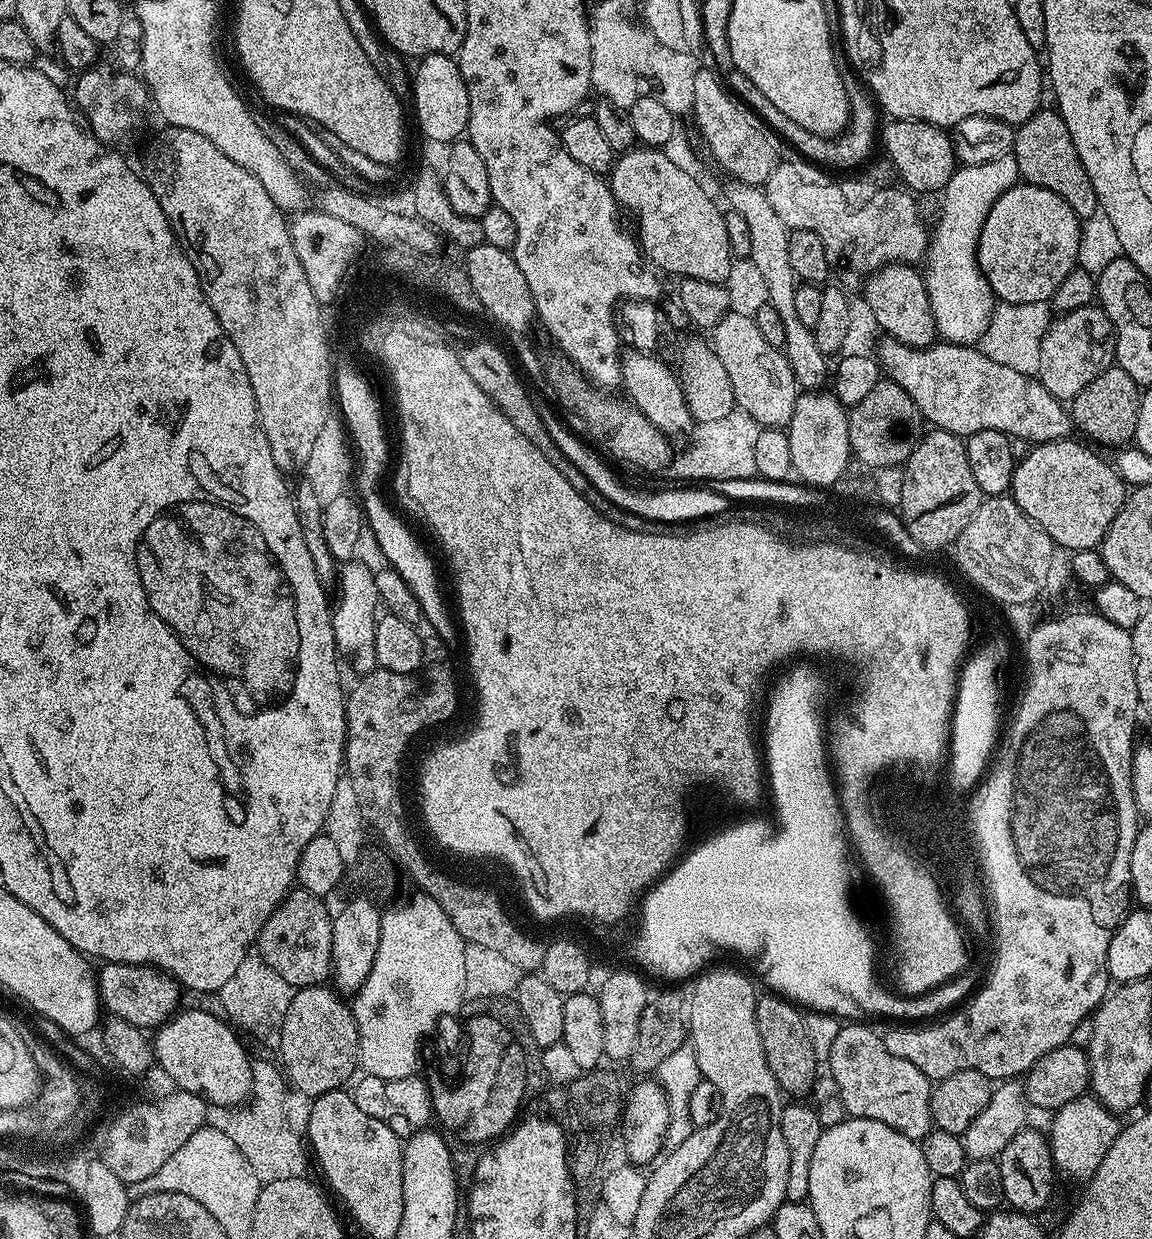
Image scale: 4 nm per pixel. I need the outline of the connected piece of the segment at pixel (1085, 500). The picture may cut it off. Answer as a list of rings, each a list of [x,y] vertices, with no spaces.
[[[1076,438],[1037,444],[1029,447],[1028,451],[1017,459],[1016,469],[1012,471],[1012,501],[1032,519],[1032,523],[1040,531],[1051,538],[1053,545],[1060,547],[1061,544],[1068,548],[1069,553],[1087,548],[1099,549],[1110,522],[1114,522],[1118,510],[1124,505],[1126,495],[1124,479],[1116,472],[1115,467],[1109,461],[1107,464],[1098,453],[1091,452],[1087,443],[1084,444],[1079,444]]]

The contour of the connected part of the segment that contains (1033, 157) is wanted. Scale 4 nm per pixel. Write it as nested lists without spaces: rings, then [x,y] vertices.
[[[1041,107],[1026,123],[1015,129],[1011,151],[1016,155],[1020,180],[1058,194],[1058,198],[1062,198],[1062,202],[1066,202],[1081,221],[1086,221],[1098,212],[1094,186],[1078,158],[1078,150],[1074,150],[1074,138],[1070,138],[1066,122],[1059,111],[1049,108]]]

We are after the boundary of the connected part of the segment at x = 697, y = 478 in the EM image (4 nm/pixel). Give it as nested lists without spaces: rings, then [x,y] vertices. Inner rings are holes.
[[[735,408],[719,420],[697,423],[691,433],[692,446],[681,456],[673,457],[669,474],[684,482],[711,482],[713,480],[751,479],[756,473],[753,446],[757,442],[760,425],[745,411]]]

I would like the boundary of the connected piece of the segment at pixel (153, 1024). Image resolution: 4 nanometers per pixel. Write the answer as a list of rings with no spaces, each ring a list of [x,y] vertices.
[[[104,962],[99,967],[96,987],[100,990],[101,1005],[111,1015],[122,1017],[135,1028],[155,1030],[172,1019],[181,1007],[182,989],[180,985],[160,969],[152,967],[151,964],[110,964]]]

